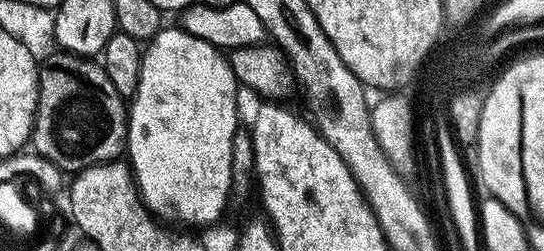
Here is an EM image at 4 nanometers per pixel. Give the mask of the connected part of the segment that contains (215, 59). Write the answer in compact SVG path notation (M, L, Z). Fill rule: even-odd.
M163 27L153 40L144 46L141 55L141 70L139 71L139 87L137 94L131 98L129 110L129 139L127 142L127 161L133 171L133 179L137 182L137 191L141 194L141 202L145 204L145 208L153 214L154 217L162 222L182 221L182 226L193 227L189 225L201 225L200 227L208 227L222 220L221 211L225 207L225 203L229 203L231 199L230 187L232 185L231 175L231 157L232 157L232 140L239 128L237 122L237 89L239 90L239 82L233 68L229 65L229 58L222 50L216 49L211 43L207 43L203 39L195 39L195 35L191 35L187 30L180 27Z

